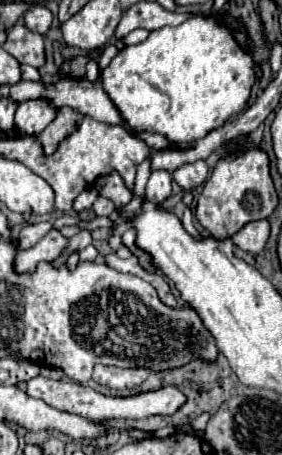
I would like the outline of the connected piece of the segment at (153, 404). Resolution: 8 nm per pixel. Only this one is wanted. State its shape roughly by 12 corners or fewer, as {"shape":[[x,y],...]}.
{"shape":[[35,376],[27,394],[89,420],[173,414],[173,386],[109,398],[81,384]]}

